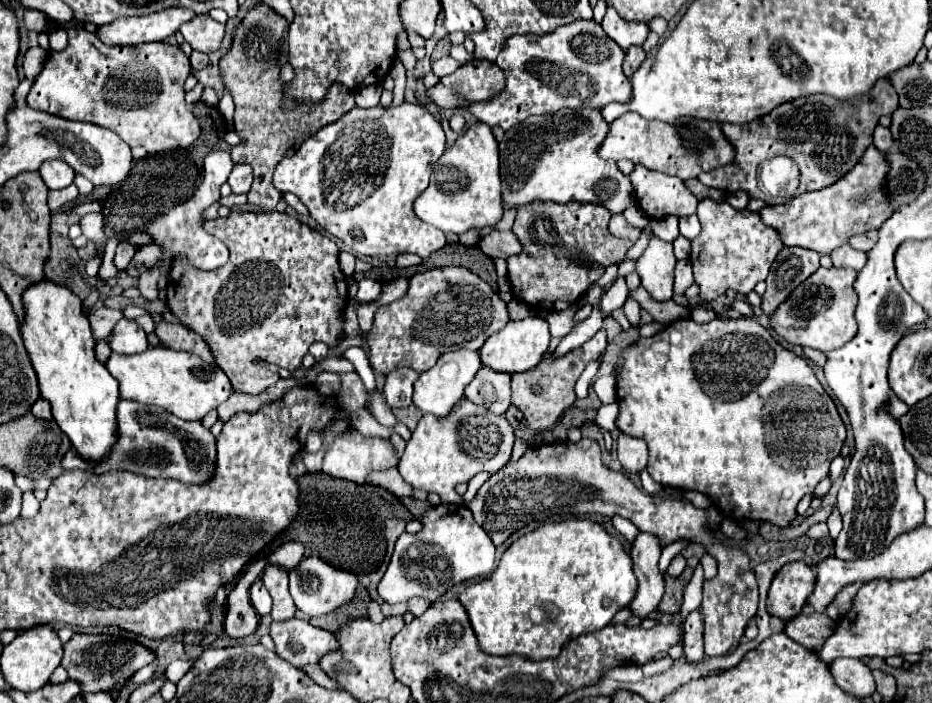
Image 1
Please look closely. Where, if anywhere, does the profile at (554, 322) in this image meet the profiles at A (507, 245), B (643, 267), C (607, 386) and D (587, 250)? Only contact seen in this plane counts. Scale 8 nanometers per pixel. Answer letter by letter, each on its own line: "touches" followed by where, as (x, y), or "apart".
A: apart
B: apart
C: apart
D: touches (561, 309)

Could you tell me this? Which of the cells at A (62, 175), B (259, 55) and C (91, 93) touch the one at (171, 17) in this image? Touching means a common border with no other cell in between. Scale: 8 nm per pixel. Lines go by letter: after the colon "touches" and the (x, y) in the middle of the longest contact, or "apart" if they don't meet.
A: apart
B: apart
C: touches (125, 45)

